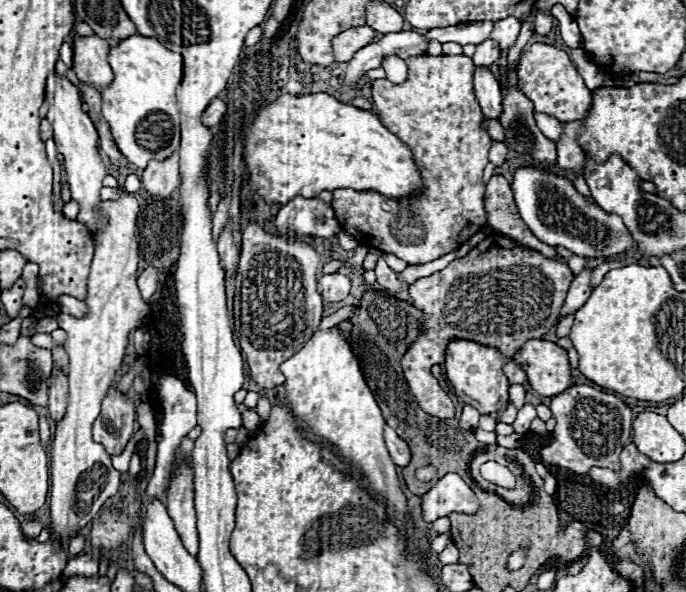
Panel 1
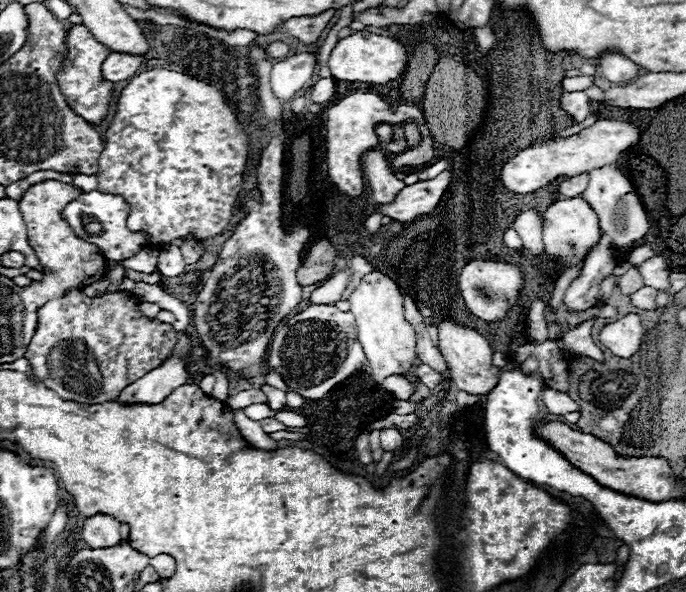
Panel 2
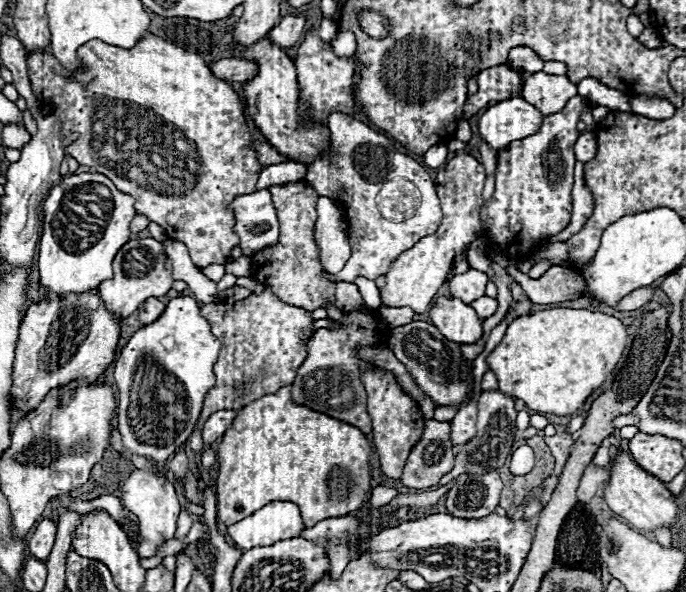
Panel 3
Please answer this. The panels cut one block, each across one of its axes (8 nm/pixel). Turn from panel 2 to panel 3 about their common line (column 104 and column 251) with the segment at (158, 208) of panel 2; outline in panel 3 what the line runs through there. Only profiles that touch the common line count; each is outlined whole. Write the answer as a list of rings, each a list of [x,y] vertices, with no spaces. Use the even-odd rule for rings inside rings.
[[[154,34],[144,36],[134,48],[118,48],[118,46],[110,46],[100,40],[90,40],[82,46],[82,50],[78,50],[78,54],[82,58],[82,68],[76,74],[68,74],[60,66],[60,62],[56,62],[56,58],[52,58],[50,52],[44,52],[44,54],[36,52],[36,54],[30,54],[26,60],[34,94],[42,104],[52,104],[56,108],[56,116],[62,120],[62,134],[70,134],[70,132],[82,134],[78,142],[72,142],[68,146],[68,154],[74,156],[78,160],[78,164],[92,166],[92,168],[96,168],[96,172],[106,174],[118,186],[118,190],[132,194],[136,198],[136,204],[134,204],[136,212],[144,214],[150,222],[156,222],[166,232],[170,232],[170,234],[174,232],[174,236],[170,236],[170,238],[180,240],[188,246],[190,258],[198,268],[206,268],[208,264],[226,264],[230,260],[232,248],[236,248],[240,242],[240,238],[232,230],[236,224],[236,218],[228,210],[228,206],[234,198],[248,194],[248,192],[256,192],[256,182],[262,172],[262,164],[258,162],[258,152],[252,150],[252,132],[250,132],[250,126],[246,124],[244,104],[242,104],[238,92],[228,82],[216,78],[212,74],[212,70],[208,68],[208,64],[198,54],[190,54],[190,52],[186,52],[186,50],[174,46],[172,42],[166,42]]]

